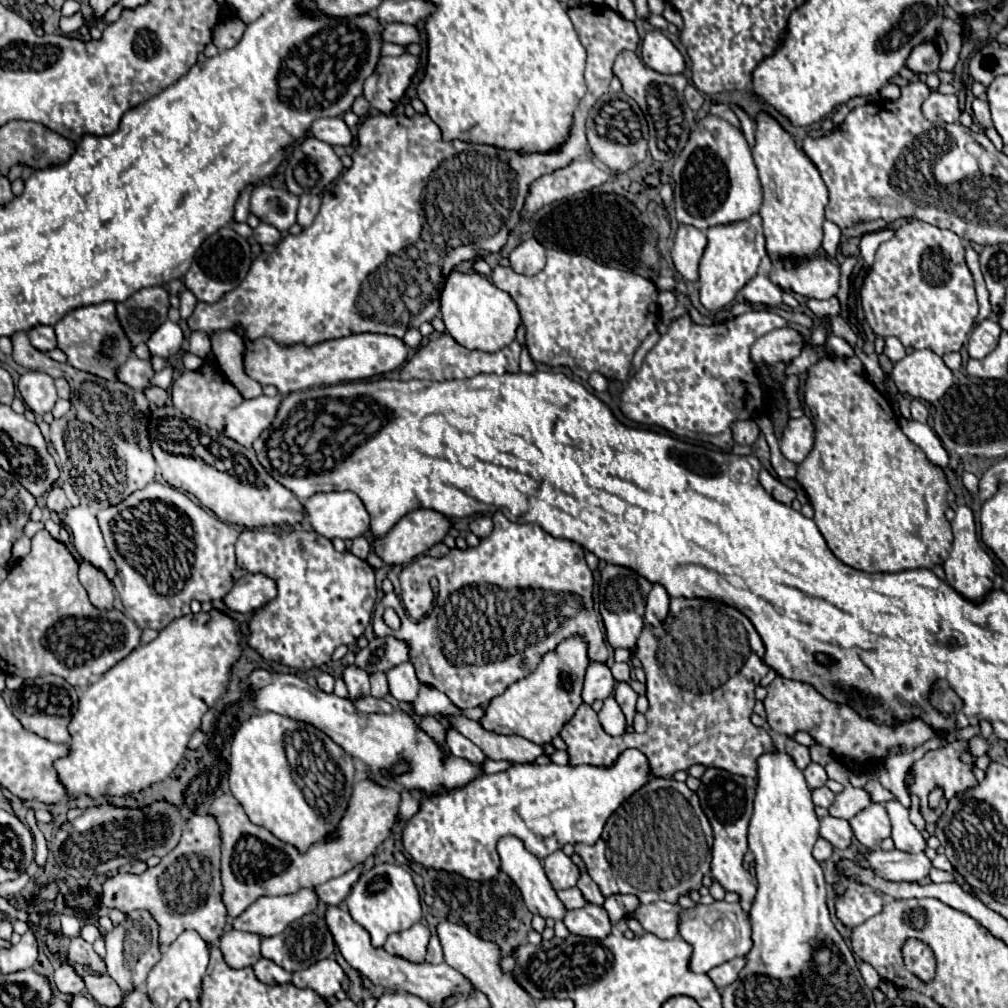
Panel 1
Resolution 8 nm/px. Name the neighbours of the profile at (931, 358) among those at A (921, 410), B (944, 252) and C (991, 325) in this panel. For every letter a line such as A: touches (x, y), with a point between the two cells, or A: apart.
A: touches (921, 400)
B: touches (928, 349)
C: apart

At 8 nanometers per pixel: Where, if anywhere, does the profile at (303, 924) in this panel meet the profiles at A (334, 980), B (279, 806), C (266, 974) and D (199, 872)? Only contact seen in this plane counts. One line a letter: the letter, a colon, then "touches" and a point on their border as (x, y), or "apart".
A: touches (312, 964)
B: apart
C: touches (276, 964)
D: apart

